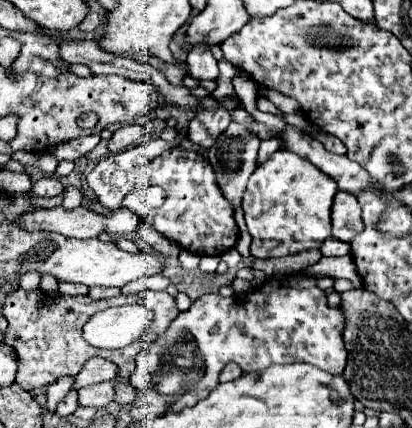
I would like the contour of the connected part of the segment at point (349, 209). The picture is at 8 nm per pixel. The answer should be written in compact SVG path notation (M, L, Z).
M337 192L331 210L331 224L333 236L341 242L351 242L355 234L363 230L361 222L361 206L355 196L347 192Z

